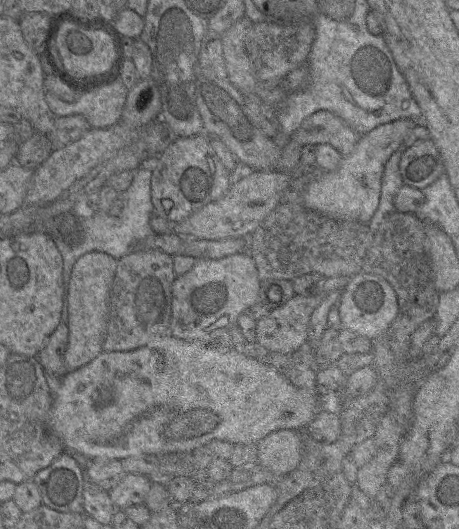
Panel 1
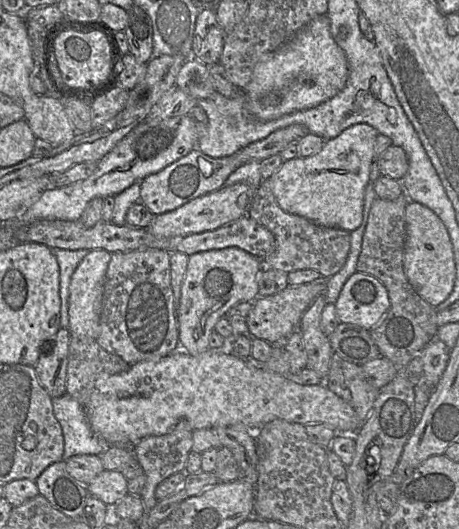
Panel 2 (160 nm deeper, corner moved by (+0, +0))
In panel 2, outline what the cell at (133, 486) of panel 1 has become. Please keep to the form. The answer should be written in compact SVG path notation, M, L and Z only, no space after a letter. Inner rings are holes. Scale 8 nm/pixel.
M104 469L87 485L87 490L107 506L114 507L128 494L127 482L119 471Z

